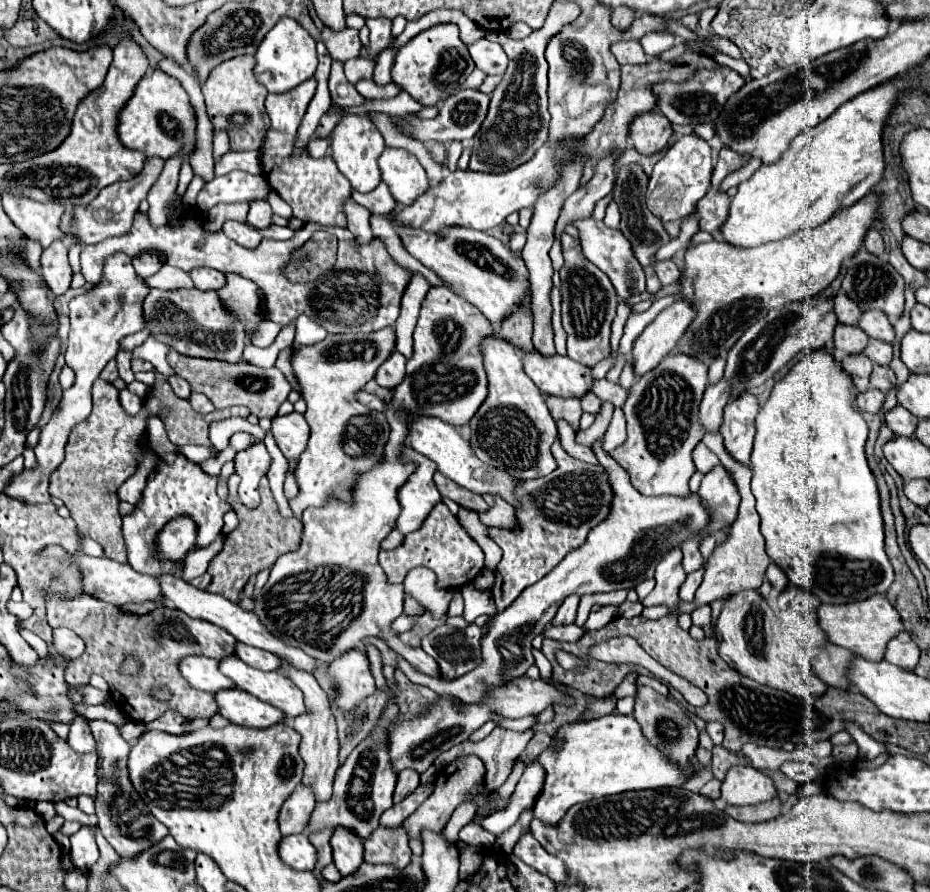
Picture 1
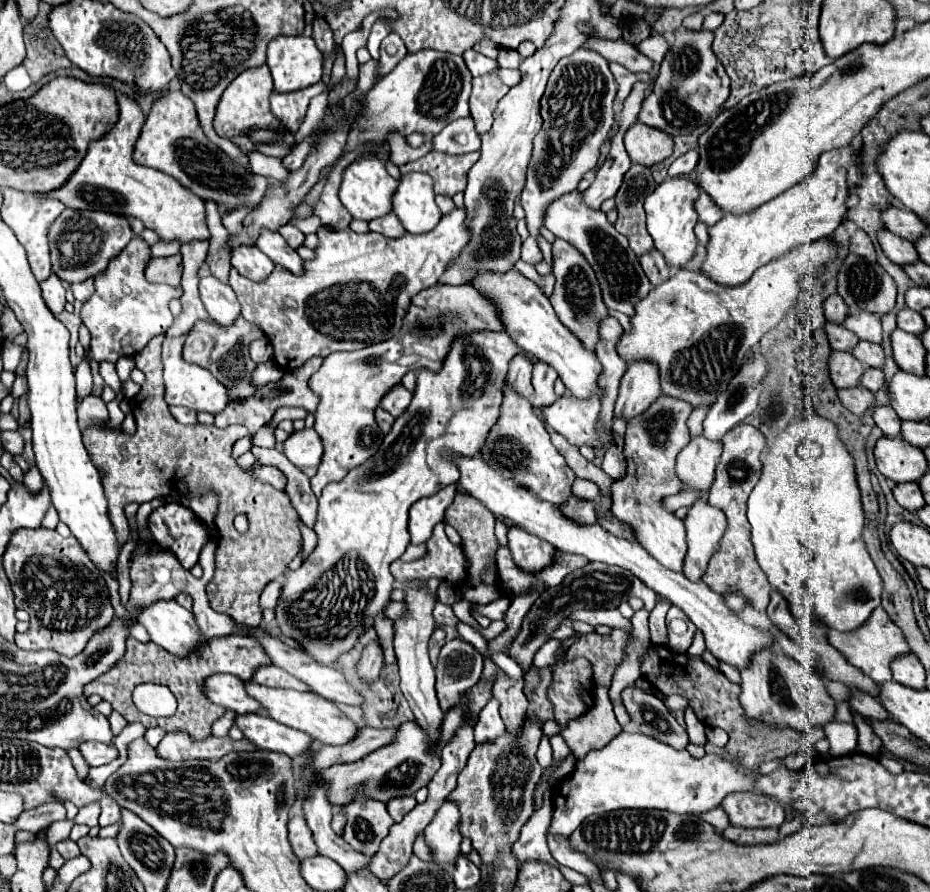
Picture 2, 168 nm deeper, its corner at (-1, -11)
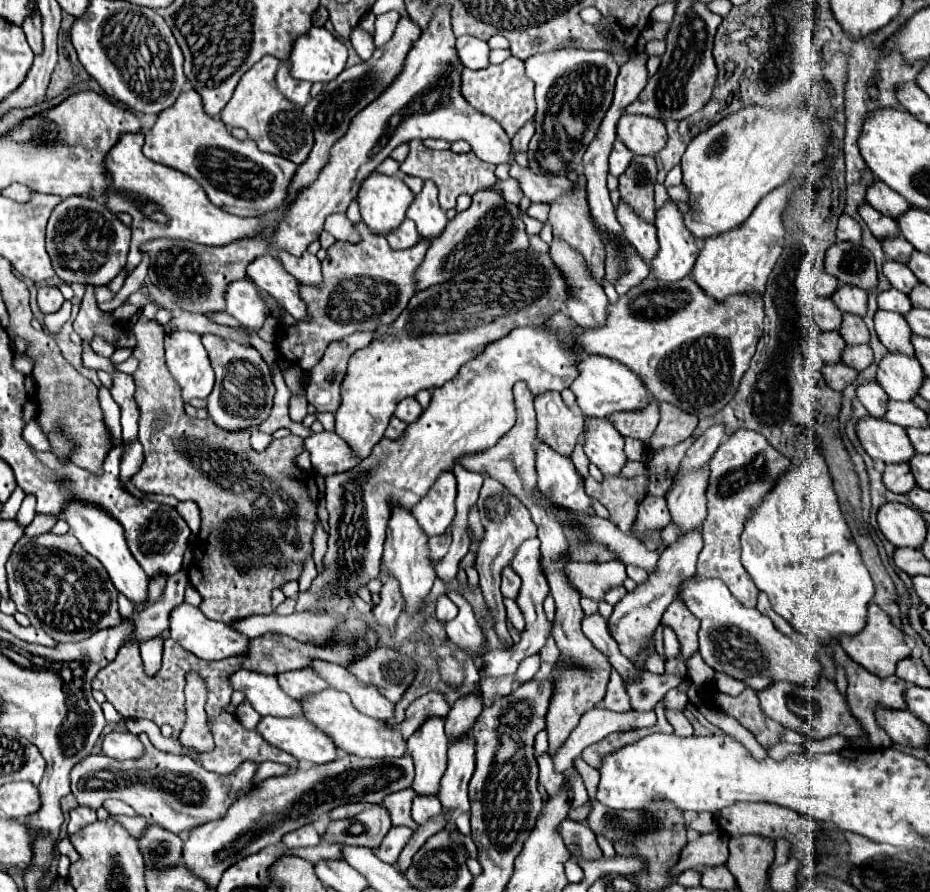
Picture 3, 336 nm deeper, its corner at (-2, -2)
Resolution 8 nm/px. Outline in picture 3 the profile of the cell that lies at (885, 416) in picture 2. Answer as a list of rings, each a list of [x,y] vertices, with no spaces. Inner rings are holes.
[[[864,382],[856,388],[856,396],[858,400],[864,404],[864,408],[868,410],[868,414],[876,416],[876,418],[884,418],[884,410],[886,410],[886,402],[888,396],[882,390],[882,386],[878,386],[878,382]]]

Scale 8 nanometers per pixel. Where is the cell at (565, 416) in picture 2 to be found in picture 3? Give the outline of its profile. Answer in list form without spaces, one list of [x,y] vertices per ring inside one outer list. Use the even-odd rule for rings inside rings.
[[[584,418],[586,428],[582,434],[584,452],[604,476],[620,476],[624,462],[624,438],[614,430],[608,418]]]

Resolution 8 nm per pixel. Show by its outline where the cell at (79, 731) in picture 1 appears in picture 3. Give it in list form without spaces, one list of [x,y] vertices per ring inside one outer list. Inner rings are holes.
[[[112,732],[102,742],[102,754],[116,760],[132,760],[144,754],[144,746],[138,736],[130,732]]]

